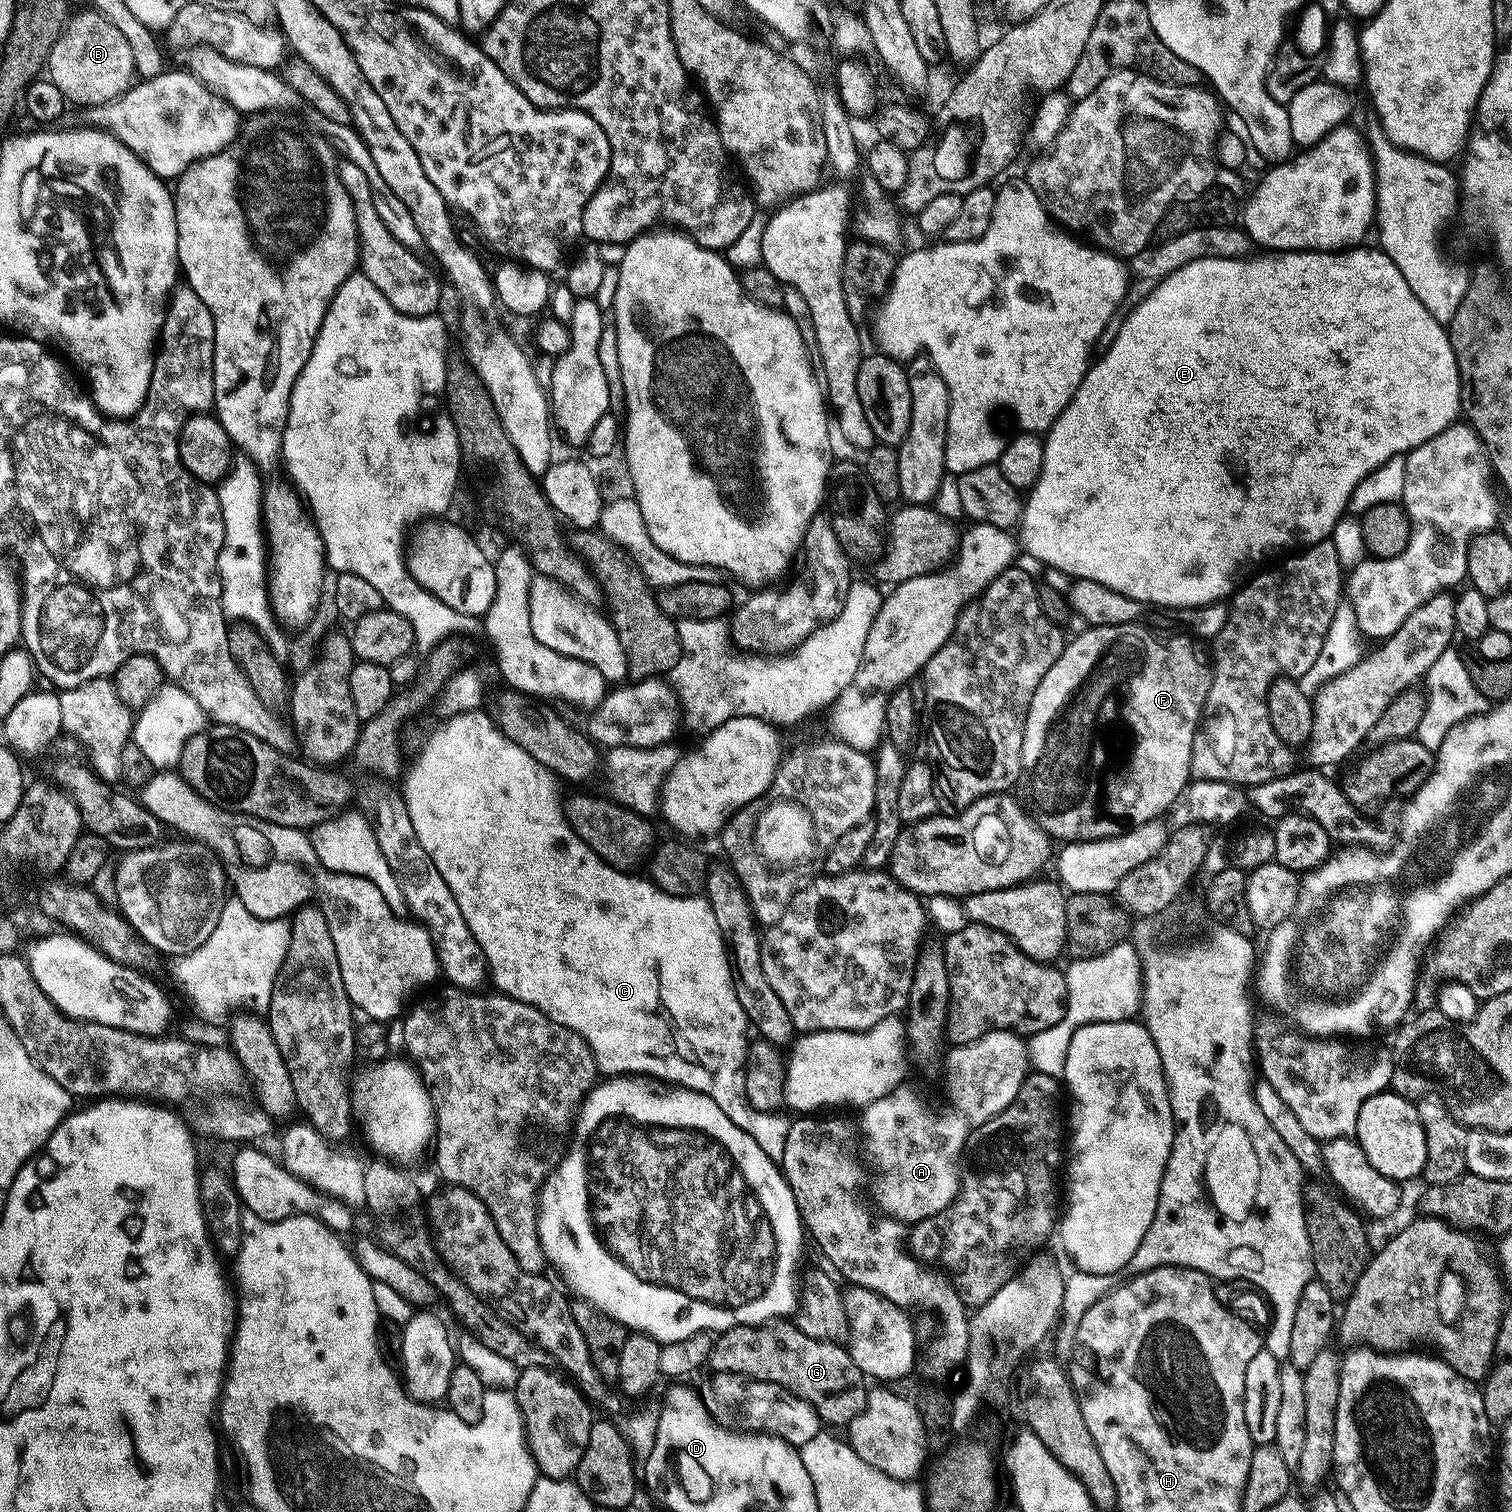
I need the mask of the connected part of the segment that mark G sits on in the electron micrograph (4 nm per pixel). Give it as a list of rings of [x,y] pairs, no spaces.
[[[769,1322],[763,1326],[739,1324],[715,1337],[707,1367],[713,1373],[729,1372],[782,1386],[805,1400],[825,1425],[847,1426],[866,1406],[870,1388],[862,1370],[843,1343],[815,1340],[792,1322]]]

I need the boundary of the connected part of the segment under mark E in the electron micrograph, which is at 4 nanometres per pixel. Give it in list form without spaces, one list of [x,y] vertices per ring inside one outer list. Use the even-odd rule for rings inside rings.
[[[1353,246],[1338,252],[1278,252],[1272,250],[1267,254],[1260,254],[1264,256],[1258,257],[1257,260],[1231,256],[1203,256],[1192,262],[1186,262],[1184,266],[1174,270],[1166,279],[1160,281],[1152,291],[1156,296],[1172,296],[1172,356],[1144,356],[1144,364],[1132,364],[1132,324],[1148,324],[1148,304],[1141,299],[1135,305],[1136,309],[1121,320],[1120,329],[1117,330],[1112,345],[1097,360],[1095,357],[1089,363],[1088,372],[1082,378],[1078,390],[1070,398],[1068,405],[1060,411],[1058,418],[1049,426],[1043,437],[1042,470],[1038,474],[1036,483],[1027,493],[1024,500],[1024,513],[1020,515],[1018,533],[1020,532],[1021,546],[1034,559],[1041,560],[1048,568],[1062,570],[1070,578],[1102,582],[1102,586],[1110,586],[1110,590],[1118,590],[1118,594],[1126,594],[1130,598],[1140,601],[1141,605],[1157,604],[1160,608],[1200,608],[1203,604],[1211,606],[1216,601],[1223,601],[1225,598],[1231,597],[1241,581],[1253,571],[1251,568],[1255,564],[1262,563],[1267,556],[1272,556],[1275,552],[1282,551],[1283,548],[1296,550],[1301,546],[1309,546],[1329,539],[1334,526],[1345,515],[1355,487],[1367,475],[1378,470],[1388,459],[1394,458],[1395,455],[1409,453],[1413,448],[1422,445],[1428,439],[1434,438],[1438,433],[1457,423],[1460,412],[1460,371],[1456,366],[1454,350],[1448,347],[1447,339],[1442,338],[1441,324],[1432,317],[1430,310],[1426,310],[1426,306],[1422,306],[1422,302],[1418,302],[1414,290],[1410,290],[1410,286],[1406,286],[1406,278],[1402,278],[1402,272],[1398,270],[1398,266],[1394,266],[1392,259],[1383,255],[1379,247],[1364,247]]]

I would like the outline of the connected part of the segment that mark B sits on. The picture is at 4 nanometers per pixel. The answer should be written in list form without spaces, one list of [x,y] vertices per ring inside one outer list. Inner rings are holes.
[[[99,10],[91,11],[80,12],[77,16],[76,13],[69,15],[63,32],[49,52],[46,65],[47,79],[61,91],[69,105],[80,104],[81,109],[103,106],[109,104],[111,100],[116,100],[122,93],[127,92],[132,87],[134,77],[137,75],[134,55],[131,53],[130,45],[126,42],[122,30],[108,21],[103,12]]]

